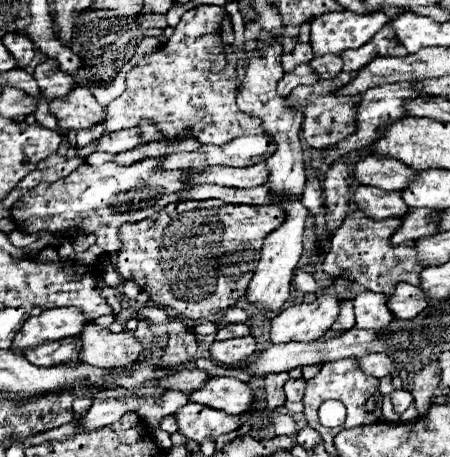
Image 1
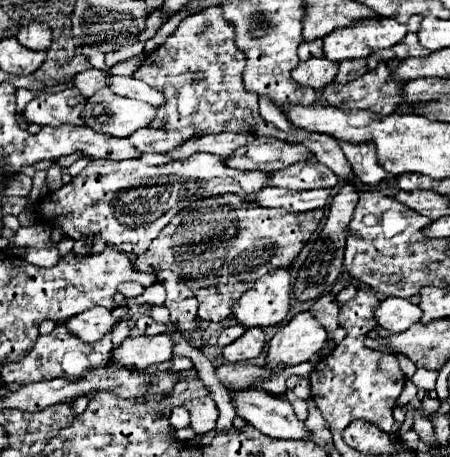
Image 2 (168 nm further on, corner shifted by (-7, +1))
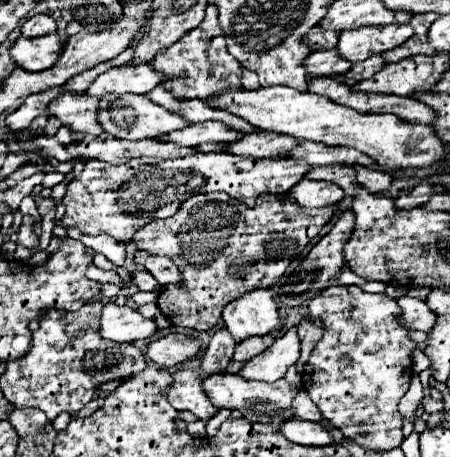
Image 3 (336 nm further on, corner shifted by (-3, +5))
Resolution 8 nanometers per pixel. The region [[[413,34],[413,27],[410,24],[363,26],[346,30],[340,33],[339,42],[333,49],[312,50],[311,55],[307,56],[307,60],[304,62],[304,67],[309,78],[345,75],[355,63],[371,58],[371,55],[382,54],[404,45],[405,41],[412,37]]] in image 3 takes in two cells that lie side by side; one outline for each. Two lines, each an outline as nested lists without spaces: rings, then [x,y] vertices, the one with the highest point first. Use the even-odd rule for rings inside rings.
[[[410,24],[363,26],[340,33],[336,51],[351,63],[360,63],[371,55],[404,45],[414,34]]]
[[[333,47],[333,49],[312,50],[311,55],[307,56],[307,60],[304,62],[309,78],[345,75],[353,65],[354,63],[339,55],[336,47]]]

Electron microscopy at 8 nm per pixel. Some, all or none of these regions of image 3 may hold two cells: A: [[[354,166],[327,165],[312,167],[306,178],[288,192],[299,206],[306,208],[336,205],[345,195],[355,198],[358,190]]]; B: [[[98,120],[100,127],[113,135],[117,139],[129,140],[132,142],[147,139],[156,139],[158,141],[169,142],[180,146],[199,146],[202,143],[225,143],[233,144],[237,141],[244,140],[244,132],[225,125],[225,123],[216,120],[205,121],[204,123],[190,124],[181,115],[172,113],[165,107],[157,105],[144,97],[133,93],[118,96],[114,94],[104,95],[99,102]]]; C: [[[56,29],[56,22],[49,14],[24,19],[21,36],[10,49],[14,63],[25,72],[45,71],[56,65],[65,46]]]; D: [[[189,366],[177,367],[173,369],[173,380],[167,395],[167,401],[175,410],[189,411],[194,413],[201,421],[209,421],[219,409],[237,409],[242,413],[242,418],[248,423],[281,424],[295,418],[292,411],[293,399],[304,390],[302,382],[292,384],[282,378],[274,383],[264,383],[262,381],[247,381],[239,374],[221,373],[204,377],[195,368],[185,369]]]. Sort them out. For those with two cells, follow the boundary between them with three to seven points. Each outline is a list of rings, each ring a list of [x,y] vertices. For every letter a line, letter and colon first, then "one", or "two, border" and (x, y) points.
A: two, border (305, 178), (324, 179), (334, 182), (346, 194)
B: two, border (189, 123), (183, 128), (162, 134), (158, 139)
C: two, border (54, 32), (34, 37), (21, 35)
D: two, border (204, 377), (201, 381), (201, 386), (206, 397), (218, 409)

